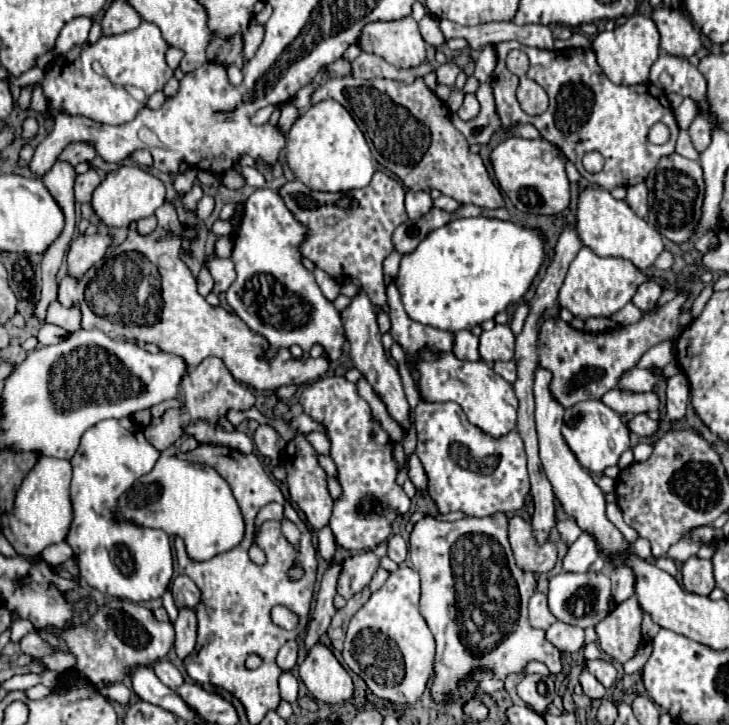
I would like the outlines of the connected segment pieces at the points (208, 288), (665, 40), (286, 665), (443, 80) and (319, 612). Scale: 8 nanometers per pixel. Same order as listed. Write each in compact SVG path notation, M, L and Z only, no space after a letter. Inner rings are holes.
M205 268L201 270L197 284L199 284L199 294L201 296L207 296L209 292L213 292L213 280L211 280L211 274Z
M657 8L653 10L651 18L655 20L661 34L661 50L665 50L667 54L689 58L703 48L700 33L693 28L691 20L683 12Z
M289 640L281 646L279 654L277 654L277 666L281 670L291 670L297 664L297 644L295 640Z
M447 62L447 64L441 64L437 70L437 84L445 84L445 86L453 86L455 84L455 78L459 74L459 68L453 64L453 62Z
M333 564L321 582L321 590L317 594L317 602L315 602L315 610L311 614L309 620L309 628L307 628L307 638L305 638L305 654L309 654L309 650L319 642L319 638L327 632L329 622L335 614L335 606L333 606L333 596L335 596L335 584L337 584L337 576L339 576L341 566Z

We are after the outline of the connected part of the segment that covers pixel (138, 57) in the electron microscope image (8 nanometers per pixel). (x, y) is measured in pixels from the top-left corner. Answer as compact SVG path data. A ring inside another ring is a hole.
M141 22L141 26L131 32L101 36L95 44L83 42L73 46L57 58L55 68L49 66L45 70L45 78L39 82L47 98L43 116L55 118L59 112L65 112L103 124L131 122L137 112L147 106L149 96L163 90L173 76L173 70L165 62L165 50L167 42L161 30L151 22Z

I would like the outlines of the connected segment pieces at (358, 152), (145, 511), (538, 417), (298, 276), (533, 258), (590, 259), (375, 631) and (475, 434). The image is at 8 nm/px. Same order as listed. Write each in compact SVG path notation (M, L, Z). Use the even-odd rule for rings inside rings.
M323 100L301 114L285 140L289 168L311 190L347 192L365 188L375 174L377 162L371 156L363 132L351 114L341 104L335 104L335 100Z
M175 446L161 452L155 468L141 476L131 490L119 498L117 516L139 526L159 528L169 536L181 536L189 558L205 562L241 544L245 536L243 512L231 486L215 468L181 460L177 454L179 450Z
M537 366L535 380L533 380L533 394L535 394L535 422L539 434L539 456L545 468L545 474L553 486L555 498L563 504L563 510L575 518L575 522L589 534L597 538L597 544L605 556L611 556L619 550L627 548L627 540L621 532L605 518L605 494L593 482L589 472L579 464L567 442L563 440L561 426L563 426L563 412L565 408L553 398L551 394L551 372L543 366Z
M259 188L255 190L247 202L243 204L243 220L239 226L239 232L235 236L233 244L233 254L231 260L237 270L235 282L229 286L227 298L229 306L233 312L259 336L267 340L267 352L263 358L275 358L281 348L291 348L293 344L299 344L303 352L309 352L315 344L321 344L329 360L339 360L343 354L343 346L347 342L345 332L343 332L343 322L339 316L339 310L333 306L331 300L323 296L319 290L313 274L301 264L301 254L299 254L299 242L305 238L305 228L287 212L281 196L275 190L269 188Z
M455 218L401 258L399 286L411 320L449 332L471 330L523 298L543 262L543 236L495 218Z
M585 246L579 250L579 254L575 256L575 260L569 266L565 282L559 290L559 304L563 308L569 308L573 312L573 316L577 316L581 320L585 320L589 316L611 316L617 310L621 310L627 302L631 302L637 288L647 280L655 280L663 288L669 286L669 282L665 278L647 276L639 268L635 268L629 260L601 258L591 248Z
M401 564L351 618L345 638L345 664L365 680L377 698L395 704L415 704L435 672L435 638L419 612L419 596L417 572Z
M419 402L417 416L417 450L425 474L427 492L441 514L463 512L467 516L491 516L495 512L517 512L529 494L527 456L521 436L507 434L505 442L485 436L469 424L461 406L455 402Z

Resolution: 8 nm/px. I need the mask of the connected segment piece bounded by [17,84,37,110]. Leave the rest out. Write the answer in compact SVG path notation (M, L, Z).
M37 84L21 88L21 96L17 98L17 106L19 106L21 110L31 110L31 94L33 94L33 88L35 88L35 86L37 86Z

